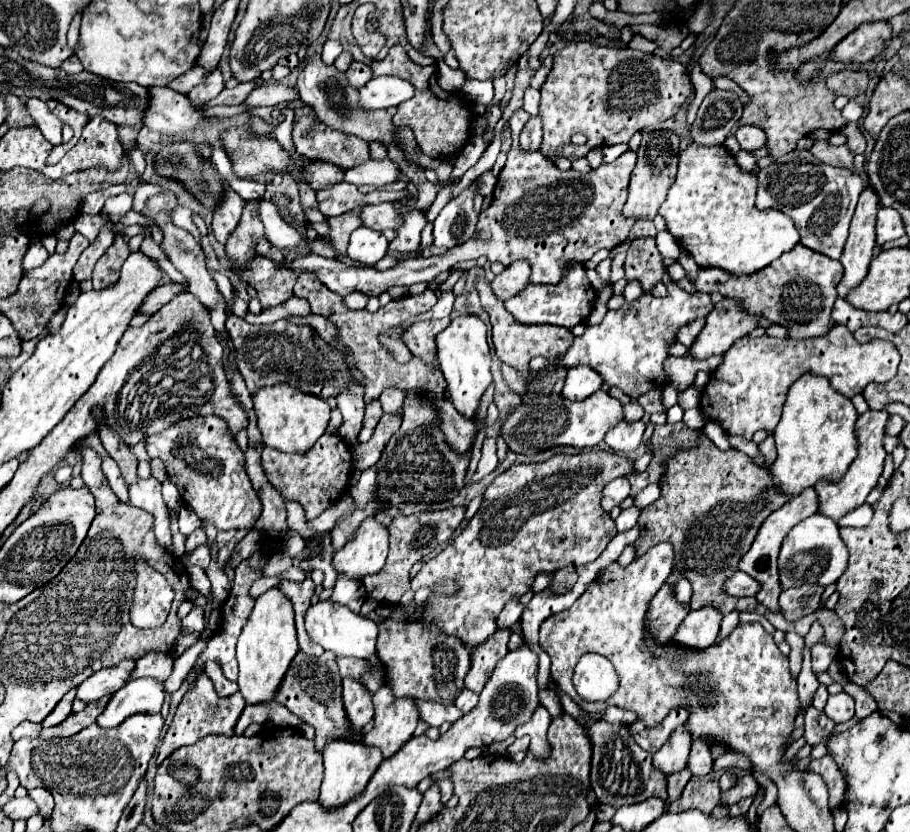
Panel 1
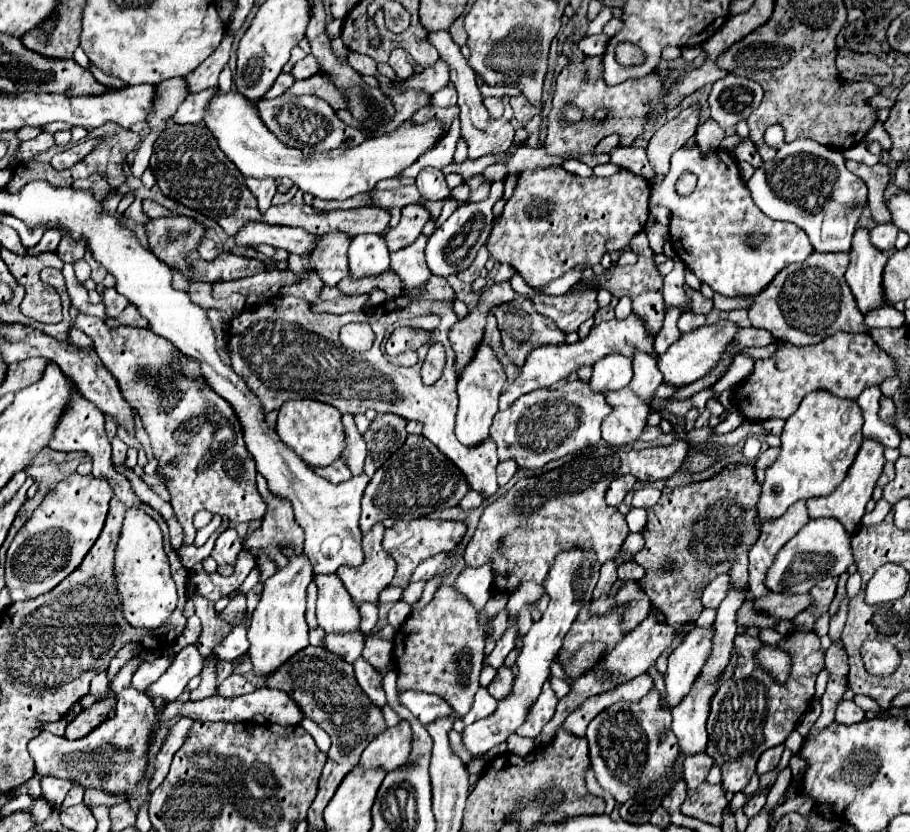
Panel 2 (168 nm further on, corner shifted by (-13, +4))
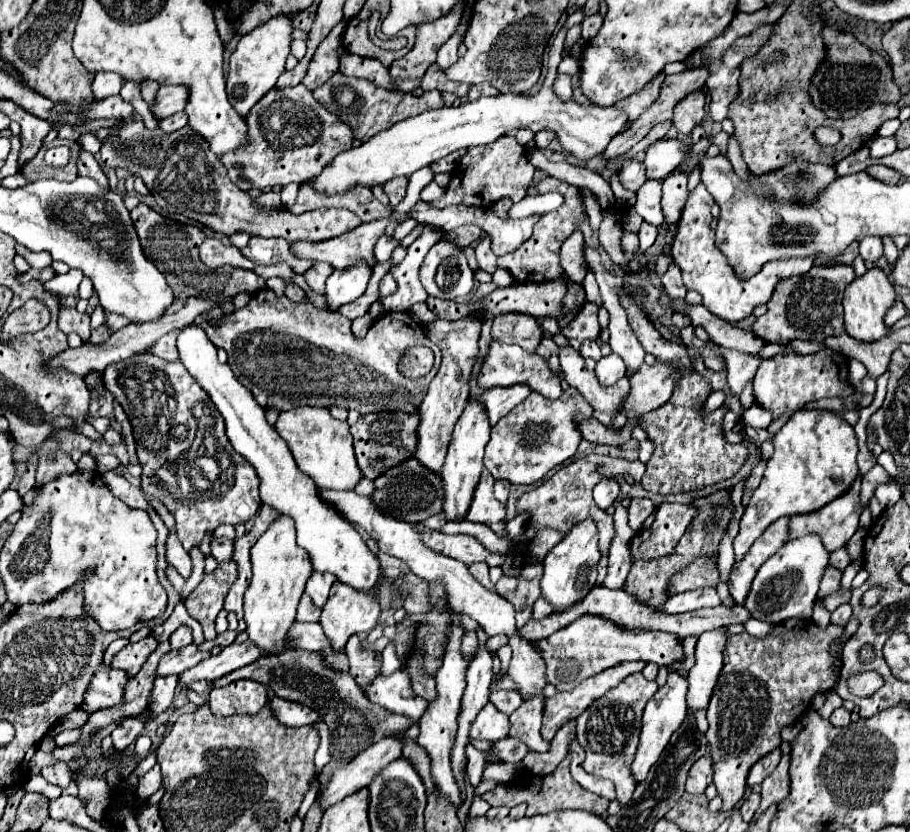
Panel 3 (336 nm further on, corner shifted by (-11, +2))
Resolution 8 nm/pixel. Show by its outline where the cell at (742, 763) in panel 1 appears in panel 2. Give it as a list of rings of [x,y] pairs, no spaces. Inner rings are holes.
[[[780,744],[780,746],[774,746],[774,748],[766,750],[757,762],[756,773],[762,775],[770,772],[770,770],[774,770],[774,768],[778,766],[778,762],[780,762],[780,754],[782,754],[782,752],[784,752],[784,744]]]

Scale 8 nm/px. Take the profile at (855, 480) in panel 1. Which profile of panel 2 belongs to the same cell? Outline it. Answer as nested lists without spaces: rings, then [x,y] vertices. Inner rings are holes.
[[[864,438],[862,440],[862,446],[860,446],[860,452],[852,464],[852,468],[848,470],[848,476],[844,480],[844,484],[840,484],[840,488],[836,488],[836,492],[832,492],[832,496],[818,496],[818,498],[812,498],[808,500],[808,512],[810,512],[810,518],[820,518],[820,516],[834,516],[838,518],[844,528],[852,534],[860,528],[860,518],[866,510],[866,504],[868,500],[872,498],[872,490],[884,470],[884,464],[886,464],[886,458],[884,458],[884,444],[878,442],[878,440],[872,440],[872,438]]]

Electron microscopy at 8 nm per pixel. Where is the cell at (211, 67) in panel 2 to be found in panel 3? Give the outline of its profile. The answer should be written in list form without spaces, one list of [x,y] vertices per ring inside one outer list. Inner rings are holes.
[[[160,86],[154,102],[150,104],[150,112],[156,120],[164,120],[186,106],[186,88],[182,86]]]

